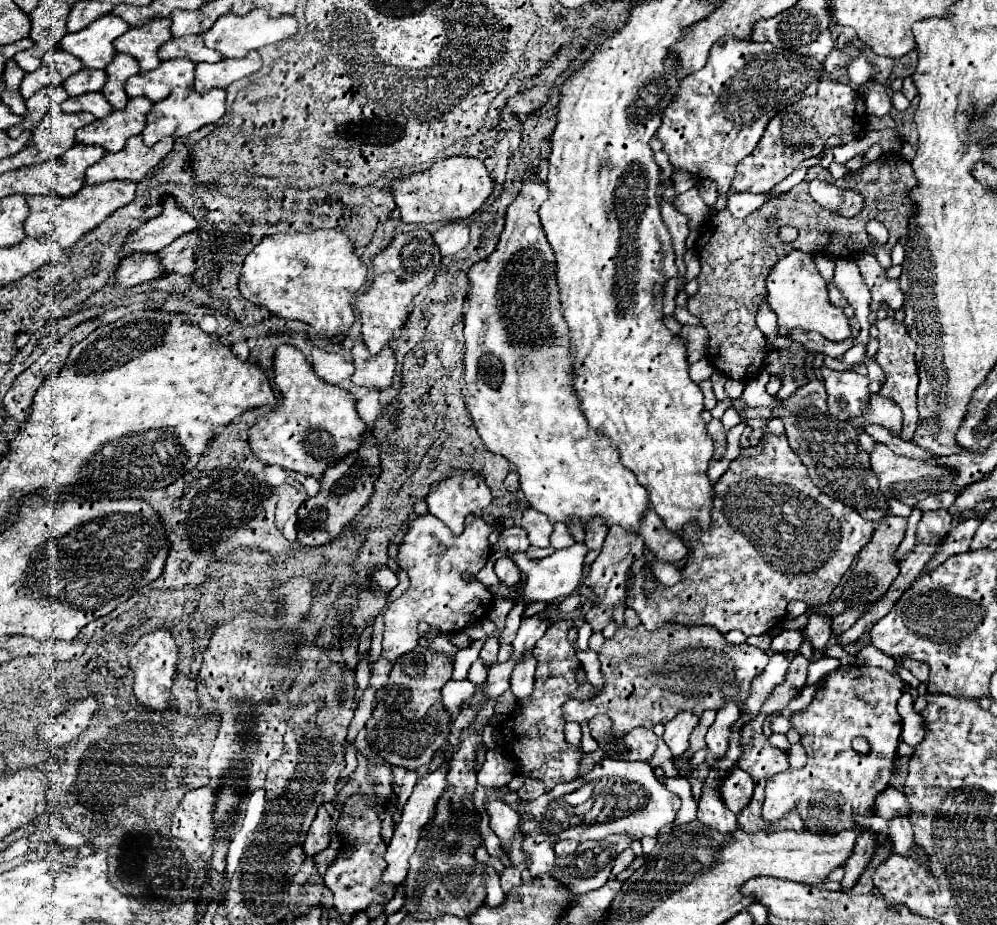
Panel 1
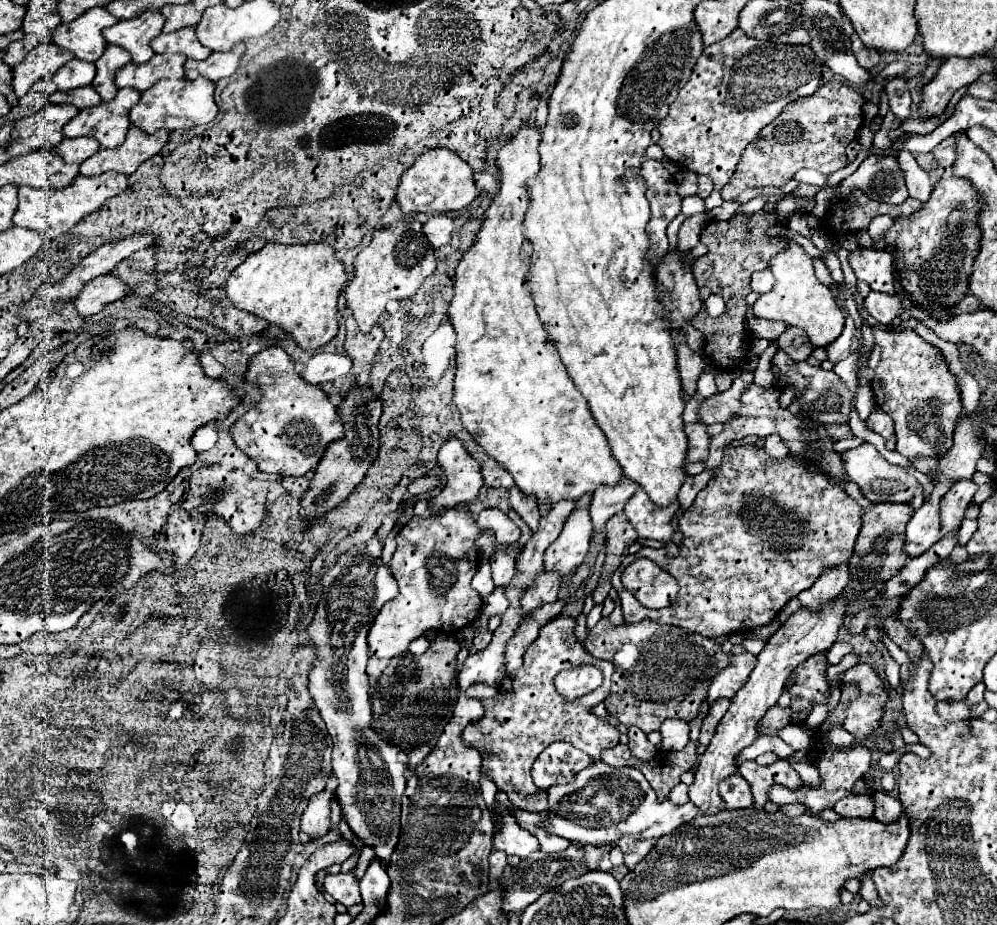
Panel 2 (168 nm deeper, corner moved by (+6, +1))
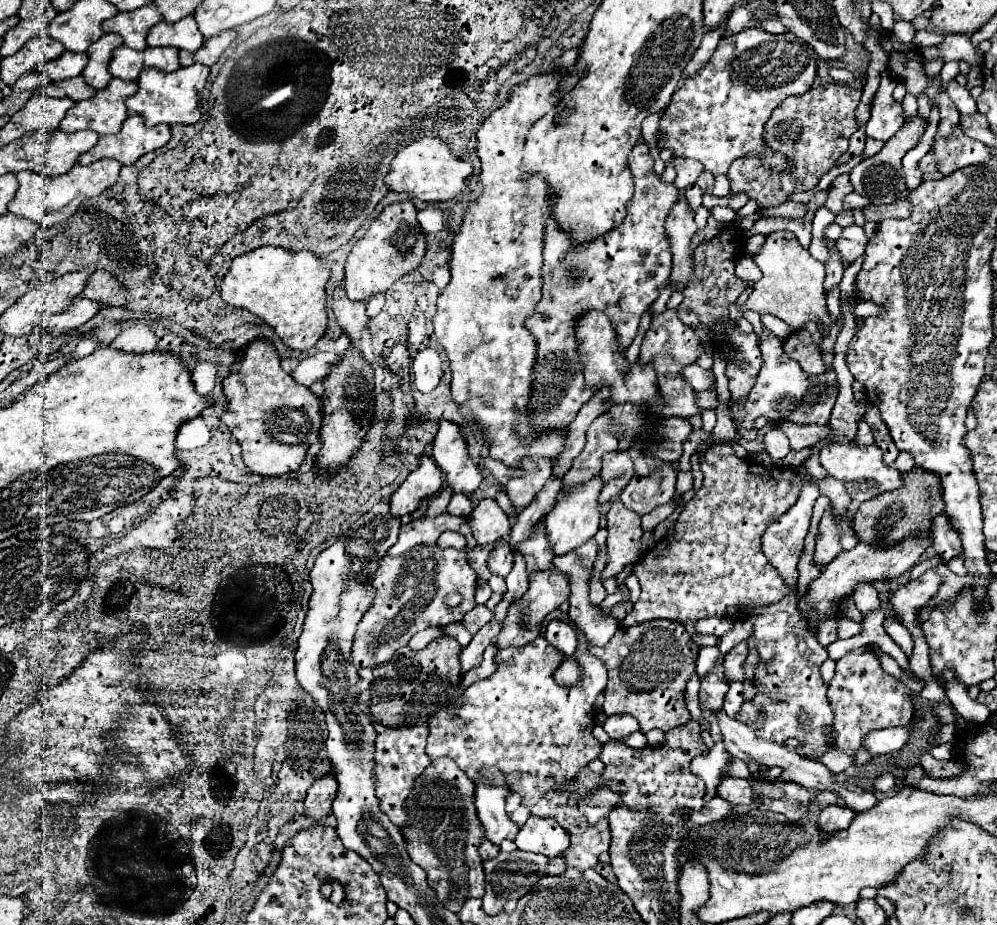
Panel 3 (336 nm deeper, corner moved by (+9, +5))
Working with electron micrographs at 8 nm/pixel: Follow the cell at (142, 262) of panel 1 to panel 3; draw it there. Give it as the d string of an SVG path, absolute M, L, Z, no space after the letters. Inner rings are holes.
M82 295L74 297L70 307L58 315L54 315L46 327L52 335L60 335L60 333L66 333L66 331L72 331L72 329L78 329L80 325L84 325L86 321L90 321L98 311L100 311L100 303L98 301L92 301L92 299L86 299Z

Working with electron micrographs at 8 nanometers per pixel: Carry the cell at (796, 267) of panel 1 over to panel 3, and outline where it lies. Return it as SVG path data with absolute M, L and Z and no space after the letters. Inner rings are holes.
M790 231L770 233L764 247L754 255L754 261L762 271L762 279L752 285L752 293L748 301L742 305L744 311L776 315L782 321L786 321L792 329L802 329L808 321L820 323L824 333L832 329L834 321L828 315L826 293L822 287L824 263L814 259Z

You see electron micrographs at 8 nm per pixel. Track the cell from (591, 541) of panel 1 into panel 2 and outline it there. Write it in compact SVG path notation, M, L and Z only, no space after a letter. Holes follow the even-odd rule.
M623 477L623 483L617 483L615 487L599 487L599 491L595 491L589 507L595 533L603 531L609 517L623 511L625 503L637 491L637 487L637 483L631 483L627 477Z

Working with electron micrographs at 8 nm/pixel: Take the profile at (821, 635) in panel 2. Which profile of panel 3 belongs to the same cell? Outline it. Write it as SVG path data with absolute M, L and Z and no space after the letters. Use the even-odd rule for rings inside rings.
M924 537L920 543L902 543L900 547L888 547L888 551L880 551L874 547L864 547L864 543L858 543L852 551L840 553L840 559L830 563L822 575L810 583L810 591L798 601L798 611L802 613L804 621L808 623L810 631L816 631L824 621L830 619L832 613L838 613L838 607L846 597L850 597L860 583L874 583L876 579L888 581L904 571L908 571L912 565L918 563L924 549L930 545L930 539Z

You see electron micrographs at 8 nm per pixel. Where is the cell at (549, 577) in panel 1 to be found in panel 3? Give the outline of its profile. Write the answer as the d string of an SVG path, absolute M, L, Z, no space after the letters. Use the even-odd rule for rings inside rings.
M600 477L590 479L588 483L580 485L576 491L570 493L558 493L558 503L556 507L546 515L546 533L548 533L548 543L556 555L564 555L568 551L574 551L574 547L580 547L586 543L590 537L598 533L598 519L600 519L600 507L596 503L600 493Z

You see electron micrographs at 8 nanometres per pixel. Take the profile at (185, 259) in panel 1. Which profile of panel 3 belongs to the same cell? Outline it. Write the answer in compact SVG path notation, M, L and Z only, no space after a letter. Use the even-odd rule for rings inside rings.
M94 271L94 275L90 275L86 283L86 289L82 291L82 295L88 299L116 307L126 303L126 293L128 289L120 285L120 281L116 281L116 277L110 271Z

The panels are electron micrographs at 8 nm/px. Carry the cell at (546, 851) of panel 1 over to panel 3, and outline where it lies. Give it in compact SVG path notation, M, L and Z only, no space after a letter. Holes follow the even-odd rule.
M484 769L484 779L476 781L476 811L486 829L486 839L500 845L504 839L516 839L520 827L504 809L508 787L500 783L496 769Z

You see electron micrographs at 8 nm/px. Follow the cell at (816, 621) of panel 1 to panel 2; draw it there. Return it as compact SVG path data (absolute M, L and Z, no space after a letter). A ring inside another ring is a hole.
M839 563L839 567L833 567L831 571L825 571L811 589L799 593L799 601L803 607L821 607L825 605L829 599L837 597L843 587L849 581L849 563Z

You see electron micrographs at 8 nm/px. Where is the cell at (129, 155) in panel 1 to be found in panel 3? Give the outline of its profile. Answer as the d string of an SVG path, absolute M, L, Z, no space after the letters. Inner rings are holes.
M132 115L124 121L118 135L100 137L96 147L92 151L78 157L80 165L90 165L98 159L116 159L122 165L132 165L138 161L144 153L154 151L170 141L170 127L168 125L156 125L146 127L144 119L140 115Z

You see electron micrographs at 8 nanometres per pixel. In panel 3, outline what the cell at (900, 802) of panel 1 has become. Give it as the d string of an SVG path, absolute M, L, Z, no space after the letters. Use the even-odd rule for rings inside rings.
M828 805L820 811L818 823L824 831L824 835L830 835L832 831L840 831L848 827L848 823L854 819L856 811L850 807L840 807L840 805Z

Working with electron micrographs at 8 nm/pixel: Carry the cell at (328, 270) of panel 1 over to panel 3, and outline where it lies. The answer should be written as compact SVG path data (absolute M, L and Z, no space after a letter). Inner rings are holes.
M264 245L252 253L234 257L230 271L222 281L222 297L226 303L246 309L262 317L284 341L288 349L306 351L322 339L326 319L326 283L330 265L312 251L286 251L282 247Z

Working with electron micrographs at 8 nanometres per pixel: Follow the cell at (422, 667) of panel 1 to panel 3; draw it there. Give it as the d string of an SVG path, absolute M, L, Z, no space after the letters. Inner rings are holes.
M442 635L428 643L422 651L408 651L406 655L394 655L390 661L374 669L374 681L370 683L370 715L376 723L396 729L412 723L428 721L438 711L446 709L460 685L460 645L454 637Z

